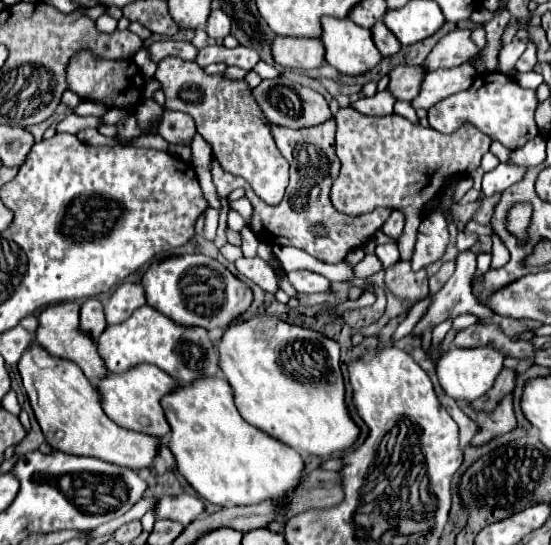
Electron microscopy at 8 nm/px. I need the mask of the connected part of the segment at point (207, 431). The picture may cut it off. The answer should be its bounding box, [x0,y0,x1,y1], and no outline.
[160,377,304,507]

